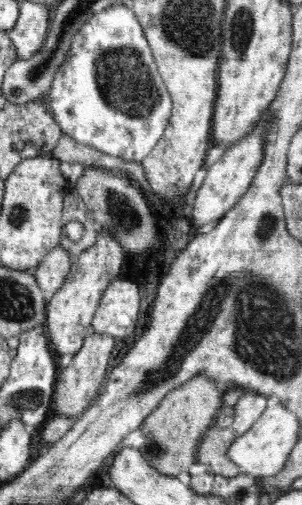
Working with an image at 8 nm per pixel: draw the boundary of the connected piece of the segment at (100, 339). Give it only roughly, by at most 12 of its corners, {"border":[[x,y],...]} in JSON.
{"border":[[85,336],[56,376],[55,414],[78,418],[107,380],[120,341]]}

